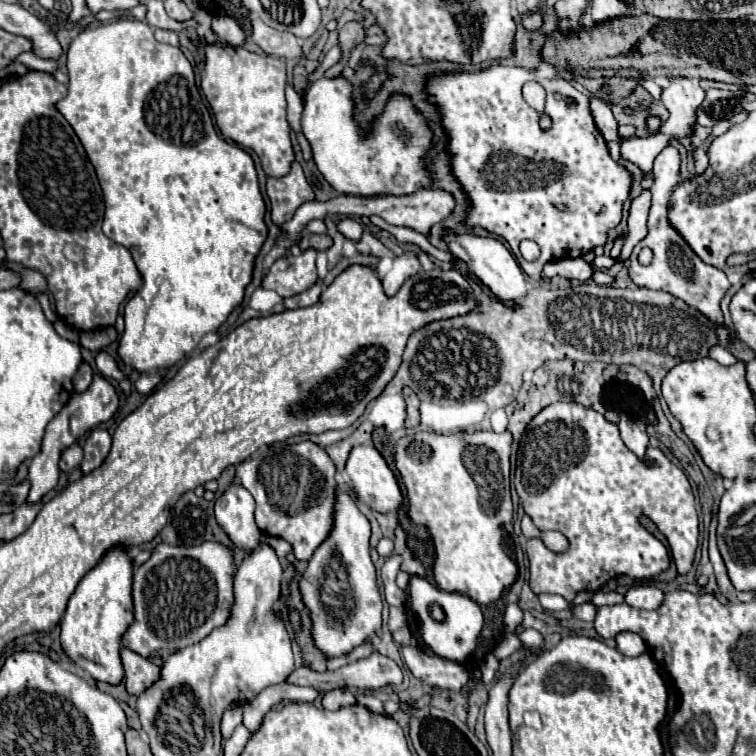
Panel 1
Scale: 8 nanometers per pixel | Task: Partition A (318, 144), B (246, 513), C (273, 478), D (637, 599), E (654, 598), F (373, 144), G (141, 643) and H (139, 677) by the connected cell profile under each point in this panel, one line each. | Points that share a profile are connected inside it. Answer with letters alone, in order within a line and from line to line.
A F
B
C
D E
G
H

